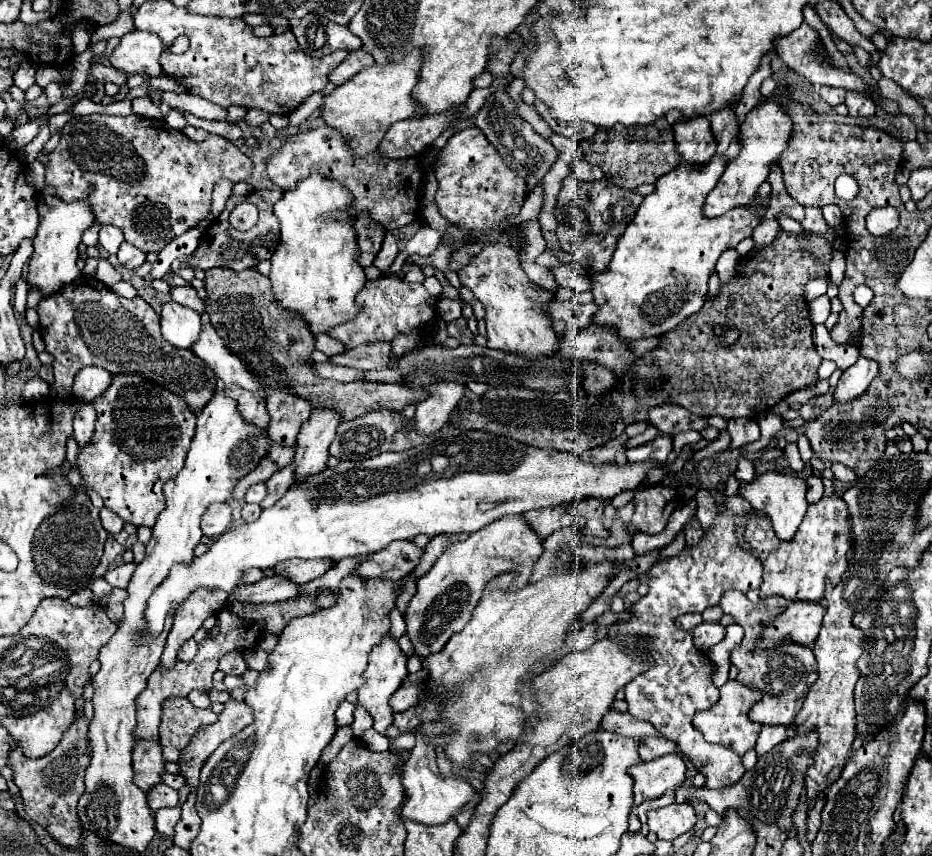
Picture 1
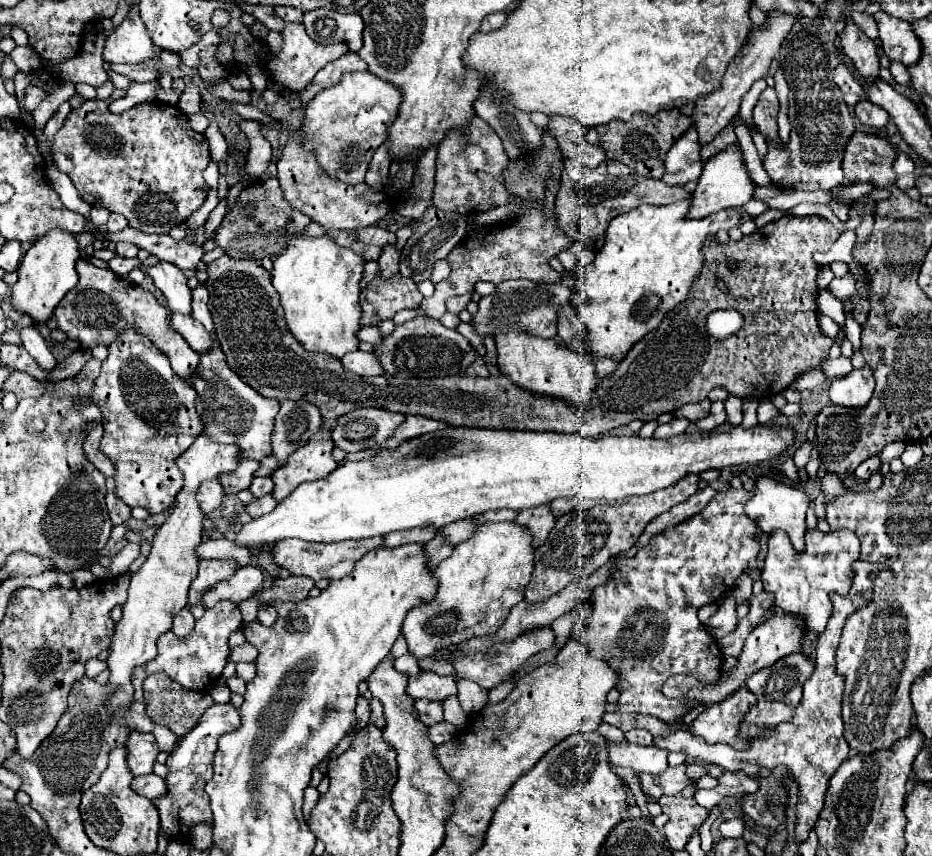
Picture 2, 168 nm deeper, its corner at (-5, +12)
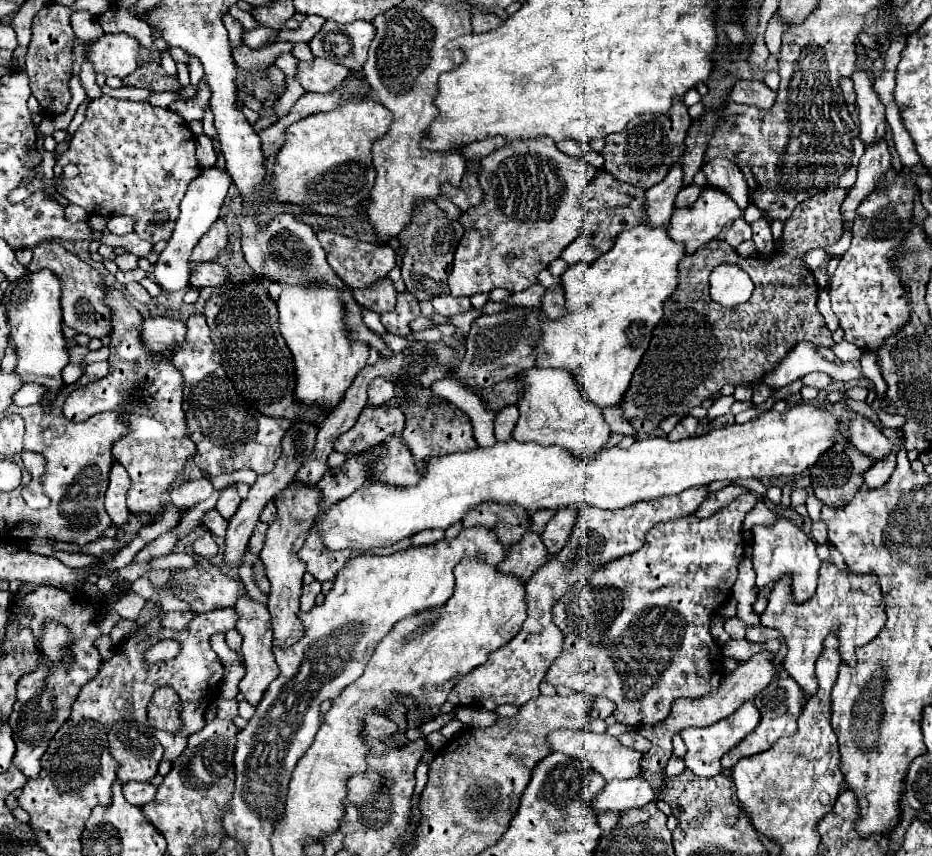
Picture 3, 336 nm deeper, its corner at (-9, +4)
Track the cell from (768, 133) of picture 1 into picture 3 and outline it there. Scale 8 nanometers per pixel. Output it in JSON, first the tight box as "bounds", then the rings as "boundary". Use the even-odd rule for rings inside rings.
{"bounds":[668,186,744,254],"boundary":[[[706,186],[702,190],[702,196],[696,200],[696,204],[692,204],[690,208],[676,210],[672,214],[668,234],[672,240],[682,242],[686,246],[686,254],[690,254],[694,252],[694,248],[700,248],[702,244],[708,244],[712,238],[716,238],[726,224],[732,224],[736,218],[742,218],[742,216],[744,212],[738,208],[738,204],[734,204],[734,200],[724,190]]]}

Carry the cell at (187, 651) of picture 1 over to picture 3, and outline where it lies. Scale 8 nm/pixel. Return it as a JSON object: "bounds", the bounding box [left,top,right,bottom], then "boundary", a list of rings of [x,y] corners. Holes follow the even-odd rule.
{"bounds":[164,612,192,630],"boundary":[[[168,612],[168,614],[166,614],[166,624],[164,624],[164,628],[184,630],[184,628],[188,628],[190,620],[192,620],[192,614],[190,614],[190,612]]]}

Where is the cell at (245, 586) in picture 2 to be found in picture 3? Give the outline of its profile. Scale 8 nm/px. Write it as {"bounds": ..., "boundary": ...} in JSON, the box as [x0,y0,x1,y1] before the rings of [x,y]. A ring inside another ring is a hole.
{"bounds":[170,558,246,614],"boundary":[[[198,558],[194,568],[178,570],[170,580],[178,580],[178,584],[182,584],[178,598],[188,602],[196,614],[234,606],[236,600],[246,594],[240,580],[222,574],[206,558]]]}

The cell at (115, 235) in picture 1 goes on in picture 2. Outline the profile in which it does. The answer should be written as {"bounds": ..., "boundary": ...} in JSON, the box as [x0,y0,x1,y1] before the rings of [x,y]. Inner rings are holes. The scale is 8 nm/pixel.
{"bounds":[106,214,128,232],"boundary":[[[110,214],[106,226],[108,226],[110,232],[120,232],[120,230],[124,230],[128,226],[128,220],[122,214]]]}

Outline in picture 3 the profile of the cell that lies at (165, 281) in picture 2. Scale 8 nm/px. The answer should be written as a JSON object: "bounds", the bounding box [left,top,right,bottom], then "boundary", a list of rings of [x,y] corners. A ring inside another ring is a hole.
{"bounds":[154,168,232,292],"boundary":[[[206,168],[202,170],[202,176],[198,176],[190,188],[186,190],[182,202],[180,202],[180,216],[176,220],[176,228],[174,234],[168,240],[168,246],[162,250],[162,254],[158,256],[156,264],[154,264],[154,276],[156,276],[156,284],[166,290],[166,292],[184,292],[188,290],[188,276],[190,276],[190,254],[196,246],[196,242],[208,232],[208,228],[218,220],[220,216],[220,208],[224,204],[224,198],[228,194],[228,188],[232,184],[232,178],[228,176],[228,172],[218,170],[218,168]]]}

